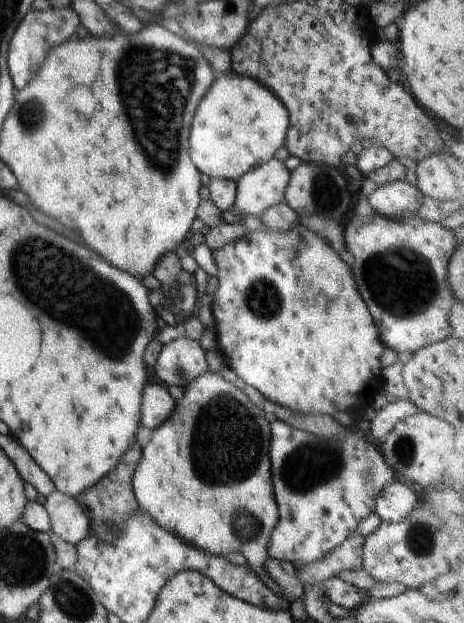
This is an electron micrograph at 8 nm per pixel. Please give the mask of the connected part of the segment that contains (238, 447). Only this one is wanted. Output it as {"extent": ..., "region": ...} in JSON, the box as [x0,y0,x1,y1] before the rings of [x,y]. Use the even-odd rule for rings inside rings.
{"extent":[132,373,279,586],"region":[[[205,373],[189,381],[189,384],[184,388],[183,398],[176,402],[176,410],[169,416],[169,420],[156,428],[151,434],[151,440],[143,448],[141,448],[141,460],[137,465],[137,470],[134,472],[132,485],[133,492],[137,501],[139,510],[147,512],[147,516],[151,516],[151,520],[155,520],[155,524],[163,526],[165,532],[171,533],[177,540],[182,540],[185,544],[191,544],[211,556],[217,558],[227,558],[229,552],[238,552],[247,558],[247,562],[251,563],[251,571],[258,578],[263,578],[262,582],[266,586],[273,586],[273,582],[265,576],[263,572],[263,564],[269,557],[267,554],[267,544],[269,544],[269,536],[279,520],[279,512],[275,502],[273,487],[271,463],[269,458],[270,452],[270,424],[269,419],[264,415],[262,408],[249,400],[249,397],[241,390],[235,388],[232,382],[227,381],[221,374]]]}

